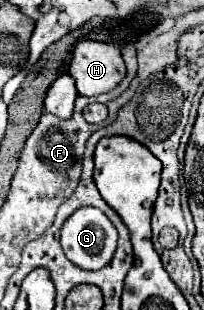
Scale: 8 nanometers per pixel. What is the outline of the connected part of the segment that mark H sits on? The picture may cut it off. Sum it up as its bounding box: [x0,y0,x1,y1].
[69,40,125,96]

